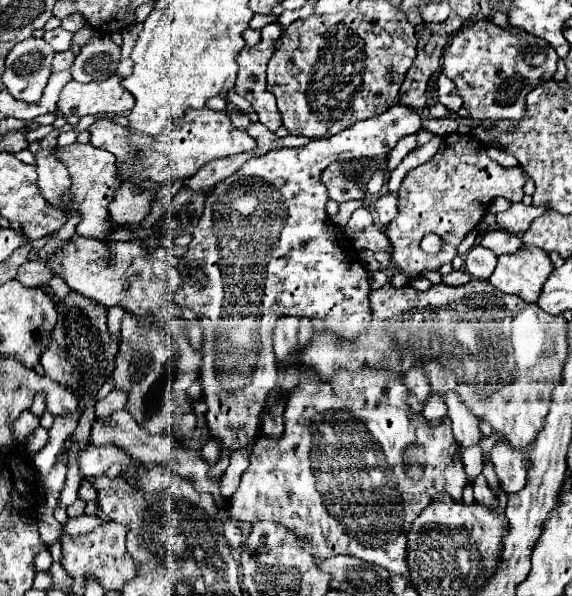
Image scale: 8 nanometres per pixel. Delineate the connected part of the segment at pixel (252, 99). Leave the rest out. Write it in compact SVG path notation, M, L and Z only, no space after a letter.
M261 39L261 43L255 47L245 47L237 55L239 75L235 83L235 93L251 103L255 115L259 117L259 123L263 123L269 131L277 131L281 127L281 115L275 97L267 91L265 79L267 61L273 53L275 43L269 39Z

